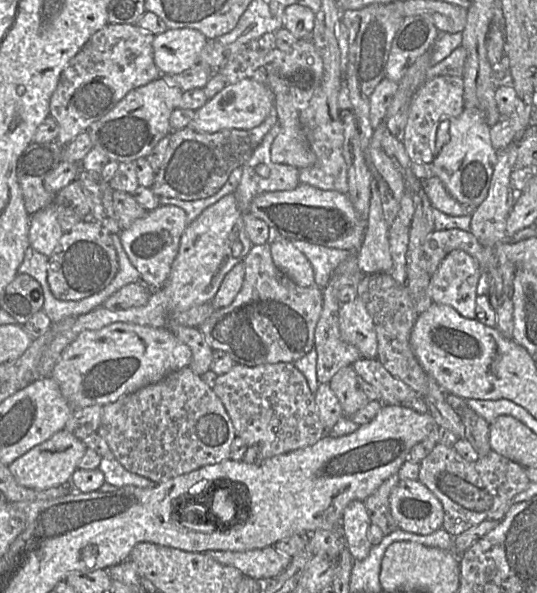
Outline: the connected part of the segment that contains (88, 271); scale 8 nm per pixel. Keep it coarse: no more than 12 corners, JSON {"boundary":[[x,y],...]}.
{"boundary":[[83,219],[48,258],[61,301],[102,291],[119,270],[111,233]]}

